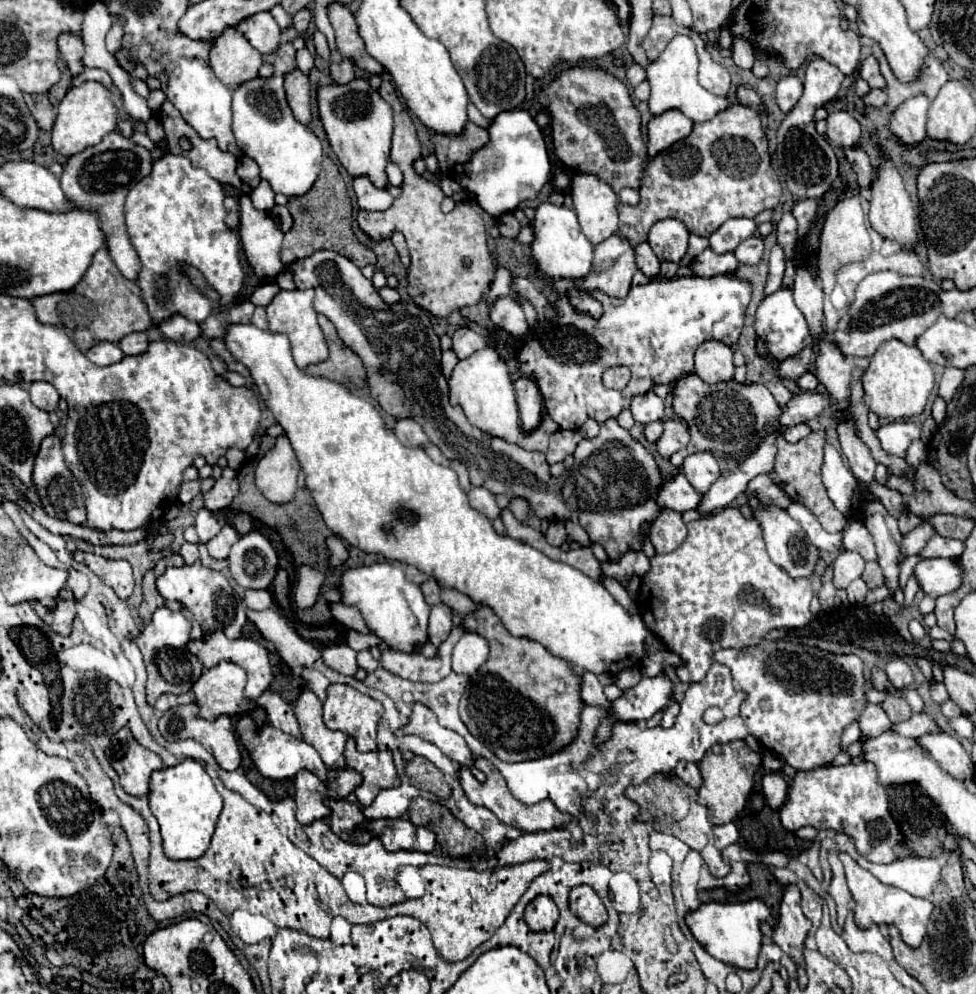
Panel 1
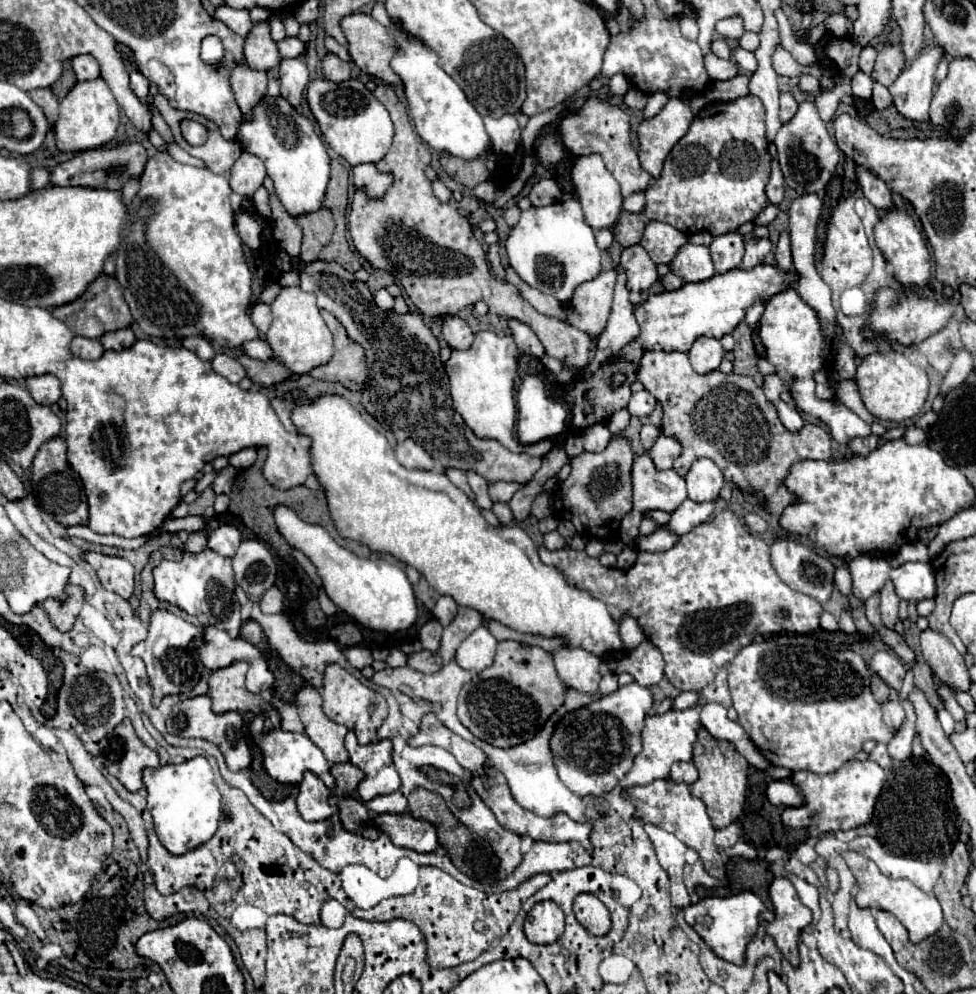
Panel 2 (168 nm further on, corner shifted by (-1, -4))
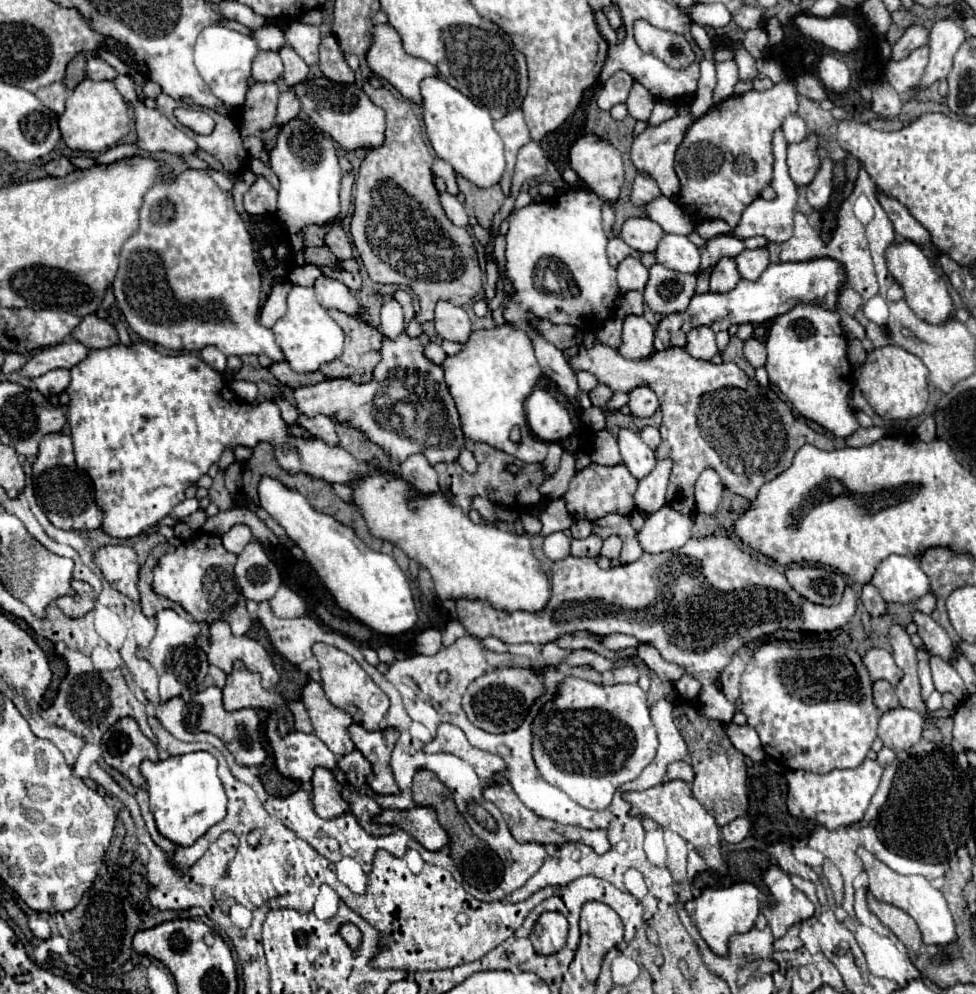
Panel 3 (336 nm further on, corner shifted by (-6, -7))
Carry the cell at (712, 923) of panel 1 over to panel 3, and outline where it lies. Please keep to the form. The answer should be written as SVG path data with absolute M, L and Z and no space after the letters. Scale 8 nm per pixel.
M740 882L730 888L706 888L698 898L686 902L686 912L694 920L700 936L706 940L710 950L718 956L728 956L730 938L734 934L750 932L760 914L760 892L750 882Z

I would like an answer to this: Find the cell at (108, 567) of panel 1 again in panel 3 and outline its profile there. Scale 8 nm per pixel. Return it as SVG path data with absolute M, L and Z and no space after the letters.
M102 546L94 554L94 562L114 590L126 594L134 602L140 602L138 562L136 552L130 546Z

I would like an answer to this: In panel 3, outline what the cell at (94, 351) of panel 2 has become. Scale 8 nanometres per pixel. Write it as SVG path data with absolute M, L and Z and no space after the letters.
M68 340L62 344L56 344L54 348L44 348L40 352L36 352L20 370L22 376L28 378L38 378L50 370L56 368L74 368L76 364L80 364L86 356L88 356L90 348L86 348L82 342L78 340Z

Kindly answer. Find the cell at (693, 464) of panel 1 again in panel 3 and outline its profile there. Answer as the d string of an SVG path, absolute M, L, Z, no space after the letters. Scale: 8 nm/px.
M706 468L696 480L696 508L700 514L712 514L722 500L724 484L716 470Z

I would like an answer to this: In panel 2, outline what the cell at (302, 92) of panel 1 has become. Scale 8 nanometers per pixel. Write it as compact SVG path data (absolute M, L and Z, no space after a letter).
M283 57L281 65L279 65L279 73L281 73L281 97L285 97L293 107L299 107L303 101L303 91L309 83L309 75L307 75L307 65L303 57Z

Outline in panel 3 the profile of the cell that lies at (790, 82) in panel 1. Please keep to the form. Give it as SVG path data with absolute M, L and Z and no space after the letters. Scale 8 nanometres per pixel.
M790 114L784 124L782 124L782 130L784 130L784 136L786 136L786 142L794 142L794 140L802 140L802 136L806 136L808 128L806 128L806 122L798 116L798 114Z

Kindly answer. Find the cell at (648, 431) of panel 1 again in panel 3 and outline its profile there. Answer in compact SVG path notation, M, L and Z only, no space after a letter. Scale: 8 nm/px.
M646 426L646 428L640 430L640 436L642 436L642 440L644 440L652 450L656 450L656 448L660 446L660 432L658 432L658 428Z

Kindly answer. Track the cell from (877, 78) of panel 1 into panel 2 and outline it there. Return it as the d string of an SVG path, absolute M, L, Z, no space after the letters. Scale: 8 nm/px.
M887 45L887 47L883 47L879 51L871 77L875 81L883 83L885 87L889 87L899 77L899 73L903 71L903 67L905 67L905 63L903 63L901 45Z

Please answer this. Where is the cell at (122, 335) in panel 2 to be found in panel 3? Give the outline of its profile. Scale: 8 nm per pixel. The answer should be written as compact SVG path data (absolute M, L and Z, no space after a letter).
M94 314L82 318L82 322L74 330L72 338L86 344L88 348L110 348L110 346L120 344L116 328L108 320L102 320Z

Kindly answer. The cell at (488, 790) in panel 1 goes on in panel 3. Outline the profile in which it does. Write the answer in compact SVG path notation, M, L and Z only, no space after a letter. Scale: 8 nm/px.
M496 774L494 776L494 784L484 788L484 798L490 800L492 804L496 804L496 808L502 812L508 828L510 828L510 834L518 840L518 842L538 842L538 844L564 844L566 840L578 840L586 846L592 846L596 850L596 854L604 854L608 852L610 844L608 844L608 838L606 838L606 830L586 830L586 828L580 828L580 826L562 826L558 822L552 822L552 820L544 820L540 816L536 816L532 810L528 810L516 796L516 792L512 790L510 782Z

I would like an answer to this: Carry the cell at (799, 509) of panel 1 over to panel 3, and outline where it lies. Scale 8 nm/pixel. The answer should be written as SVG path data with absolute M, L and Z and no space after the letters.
M888 556L876 568L872 584L886 602L910 604L930 594L930 578L920 568L916 558Z

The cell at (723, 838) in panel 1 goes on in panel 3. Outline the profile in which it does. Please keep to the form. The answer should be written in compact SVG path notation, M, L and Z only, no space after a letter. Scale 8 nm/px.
M736 818L734 822L726 824L720 832L722 832L722 838L724 838L726 842L736 844L736 842L742 842L742 840L748 836L748 832L750 832L750 822L748 822L746 818Z

